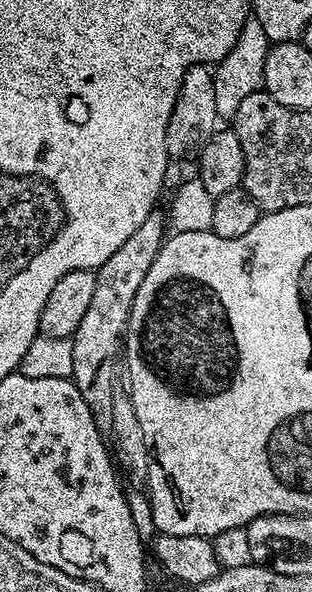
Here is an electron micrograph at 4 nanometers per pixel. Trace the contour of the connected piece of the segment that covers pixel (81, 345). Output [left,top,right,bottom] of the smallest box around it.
[70,212,168,423]

